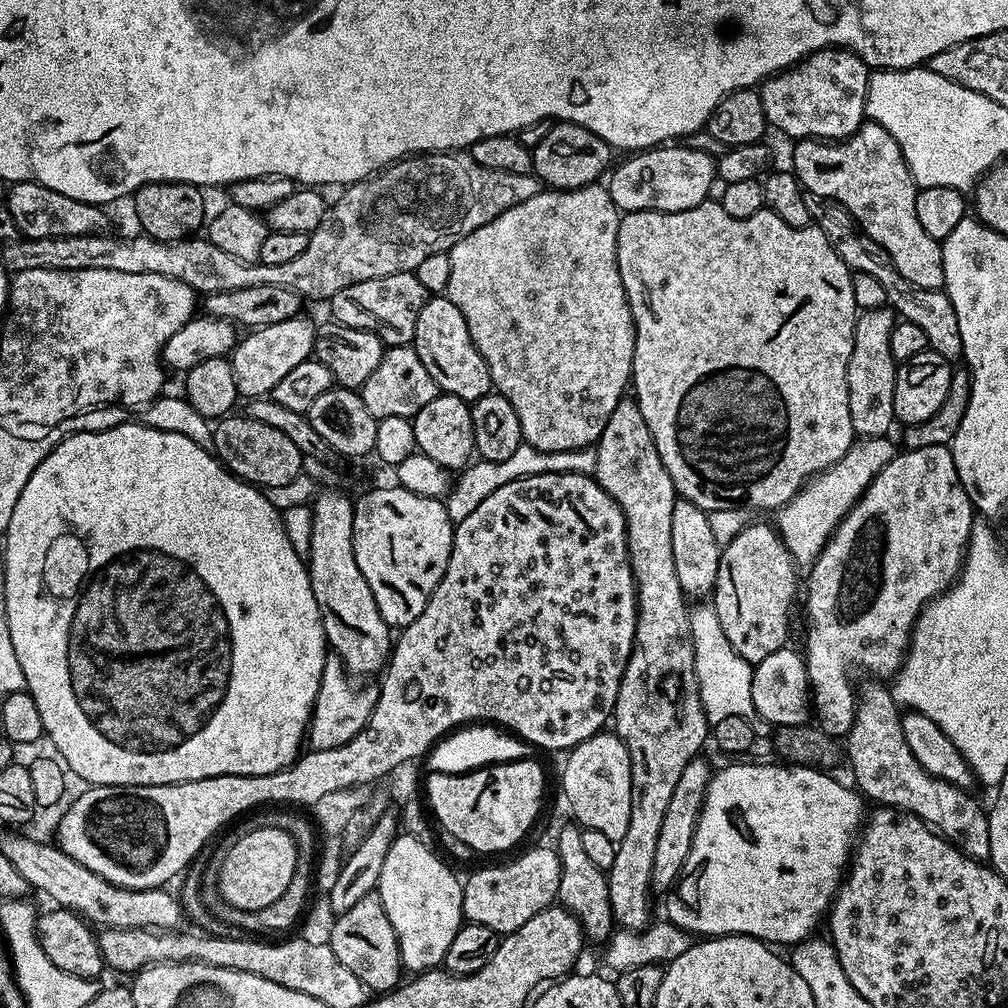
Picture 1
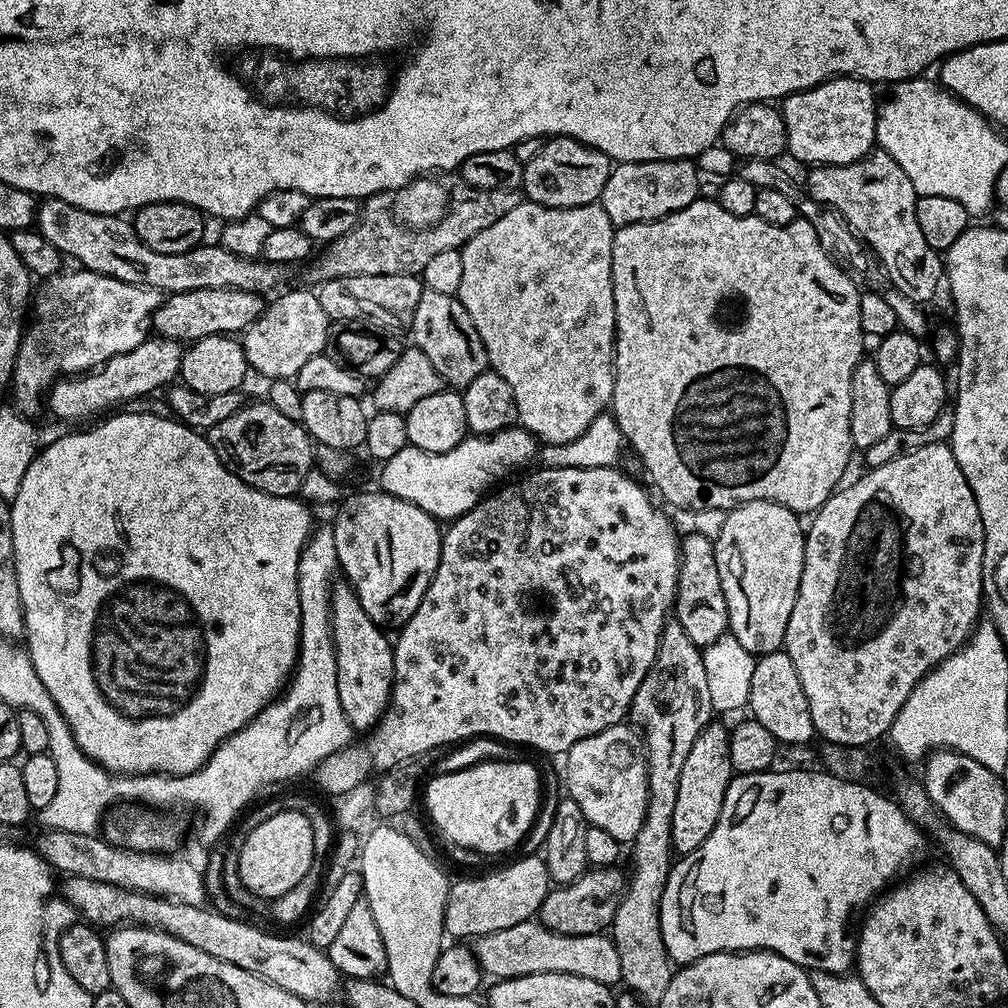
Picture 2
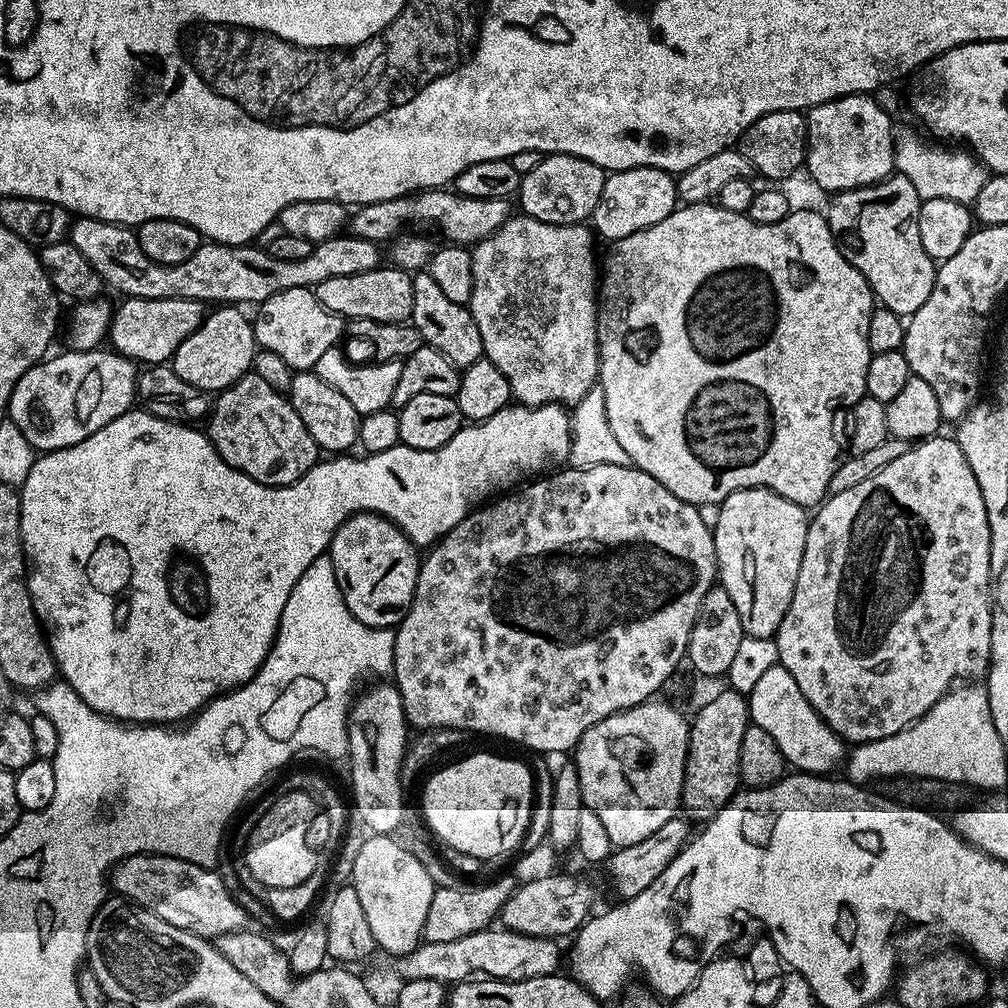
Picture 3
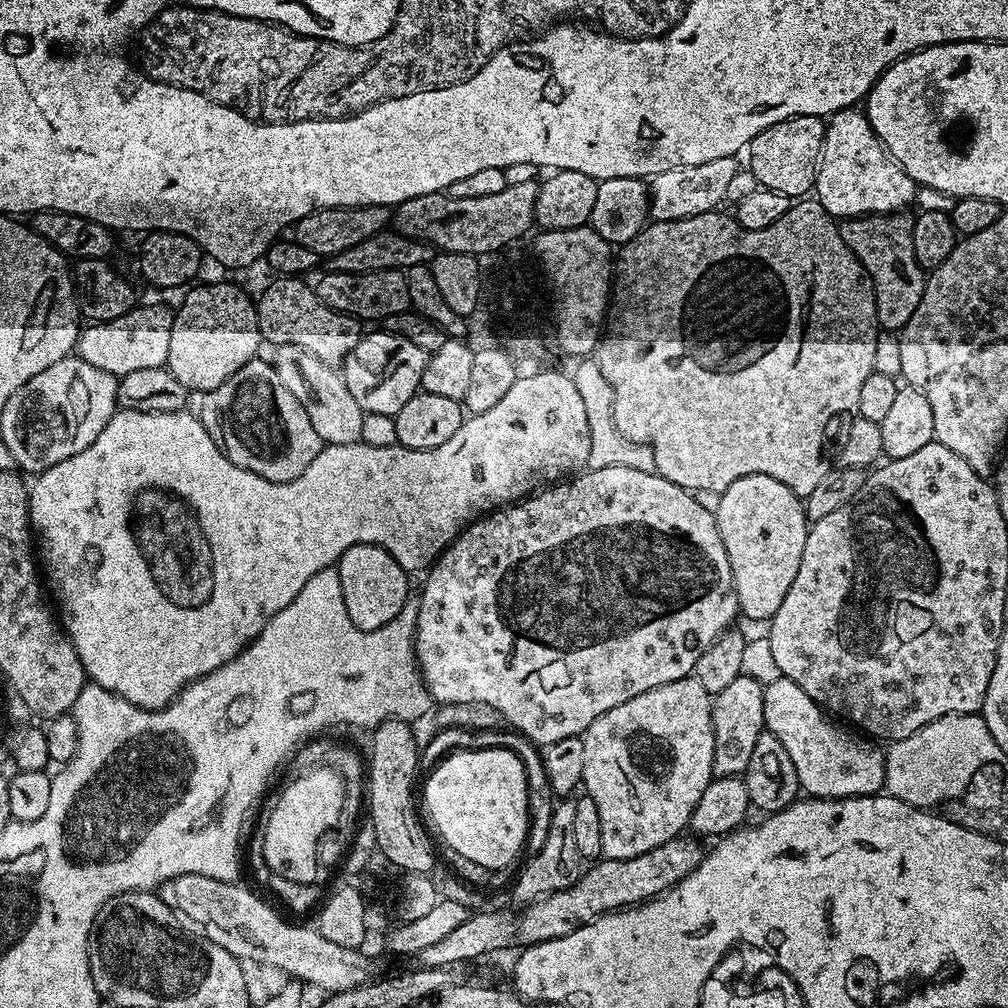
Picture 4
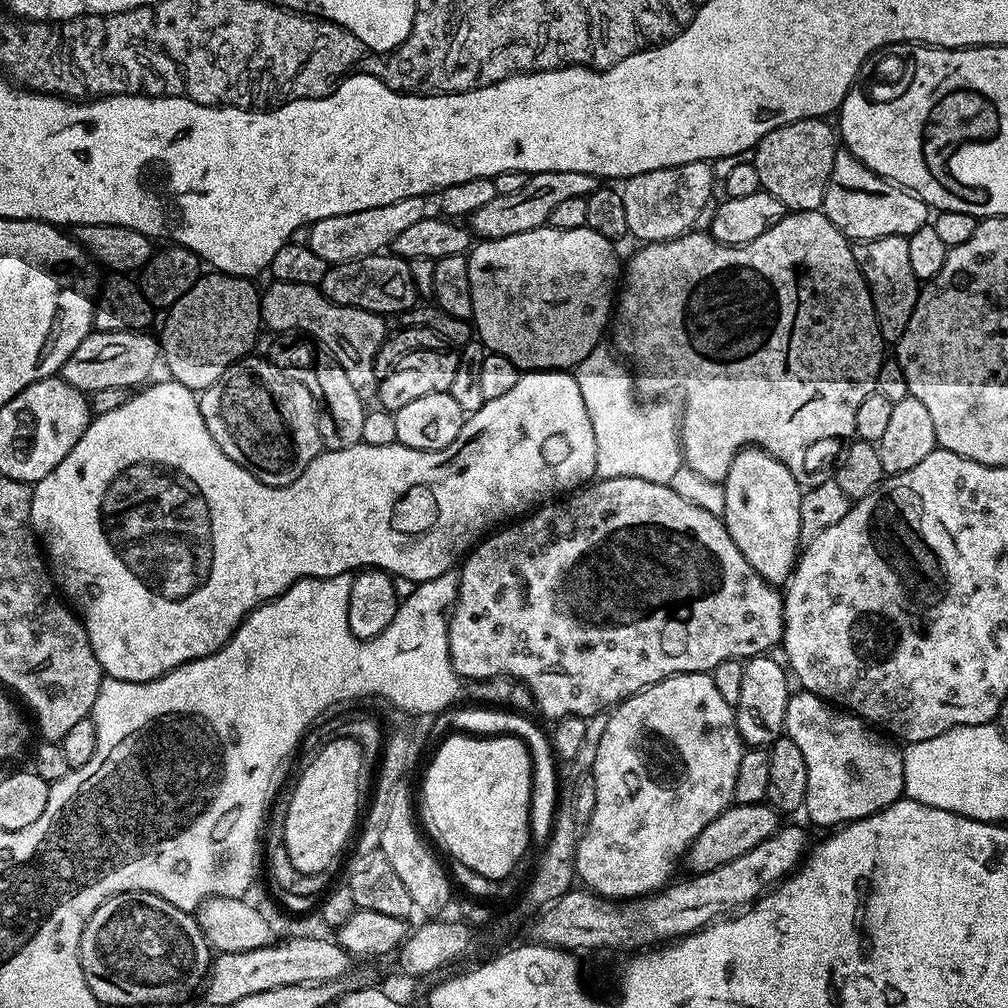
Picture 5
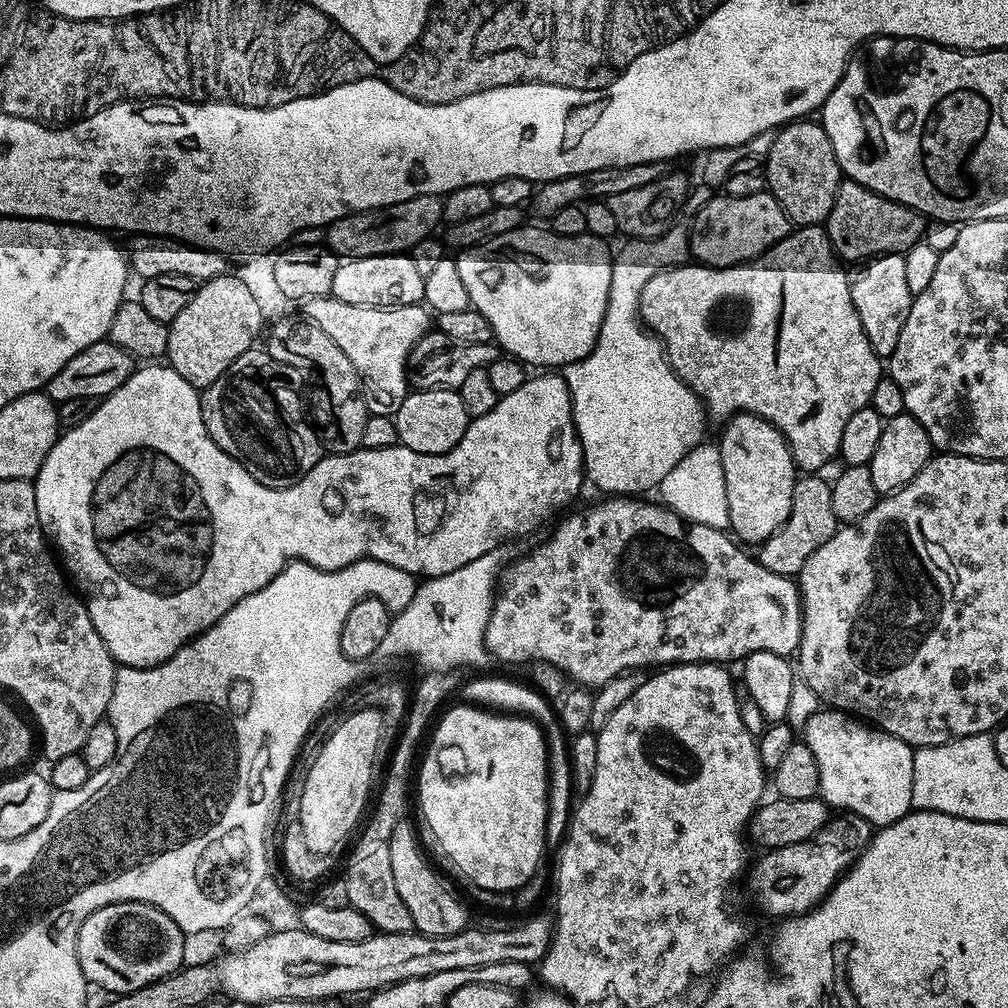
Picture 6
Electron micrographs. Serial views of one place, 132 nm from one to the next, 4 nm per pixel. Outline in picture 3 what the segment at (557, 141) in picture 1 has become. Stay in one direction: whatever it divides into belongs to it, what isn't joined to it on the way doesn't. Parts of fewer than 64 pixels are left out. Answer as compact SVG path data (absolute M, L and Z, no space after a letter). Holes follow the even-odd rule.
M561 152L545 155L534 170L521 175L519 211L530 218L538 218L538 222L551 224L583 224L591 221L598 198L602 198L605 175L605 169L594 162L586 162L586 158Z

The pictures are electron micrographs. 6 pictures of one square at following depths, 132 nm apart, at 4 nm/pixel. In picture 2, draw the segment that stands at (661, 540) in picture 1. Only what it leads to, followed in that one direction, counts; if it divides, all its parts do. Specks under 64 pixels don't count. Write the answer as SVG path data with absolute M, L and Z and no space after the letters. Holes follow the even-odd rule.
M665 623L656 661L646 674L642 686L638 686L630 709L631 719L636 719L644 727L644 744L648 747L646 807L642 830L638 830L635 840L630 844L632 876L630 872L626 891L610 925L610 935L618 950L623 987L635 992L648 1006L659 1005L666 986L670 986L674 971L673 961L668 959L668 947L664 945L664 930L660 926L660 899L674 856L672 819L682 762L686 762L690 746L694 746L698 734L710 723L714 712L703 656L703 651L690 642L686 630L680 624Z

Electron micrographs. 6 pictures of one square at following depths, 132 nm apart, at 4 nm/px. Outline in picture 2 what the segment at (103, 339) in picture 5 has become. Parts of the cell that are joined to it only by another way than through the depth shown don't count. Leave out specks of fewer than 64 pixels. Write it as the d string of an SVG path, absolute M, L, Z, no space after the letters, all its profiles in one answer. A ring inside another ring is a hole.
M199 288L185 292L173 292L161 303L152 318L152 328L163 339L177 342L195 342L204 336L227 336L243 333L262 315L266 300L261 293L233 288Z

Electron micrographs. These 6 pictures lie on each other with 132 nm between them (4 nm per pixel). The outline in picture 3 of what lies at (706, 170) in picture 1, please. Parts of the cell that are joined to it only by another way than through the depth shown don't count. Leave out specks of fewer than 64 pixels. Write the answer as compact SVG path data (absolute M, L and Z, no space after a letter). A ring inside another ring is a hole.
M631 168L621 172L608 172L602 186L602 198L594 210L590 224L601 241L615 242L662 222L678 207L676 176L661 168Z

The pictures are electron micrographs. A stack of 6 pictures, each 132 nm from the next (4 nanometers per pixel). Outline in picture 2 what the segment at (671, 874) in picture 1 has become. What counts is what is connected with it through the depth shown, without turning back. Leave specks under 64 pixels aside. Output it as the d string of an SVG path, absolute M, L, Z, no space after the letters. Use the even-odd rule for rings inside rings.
M710 722L700 731L686 762L682 762L682 774L678 778L678 798L674 798L672 819L672 847L677 853L687 854L698 850L710 838L714 826L719 822L726 798L728 783L734 775L730 762L729 729Z

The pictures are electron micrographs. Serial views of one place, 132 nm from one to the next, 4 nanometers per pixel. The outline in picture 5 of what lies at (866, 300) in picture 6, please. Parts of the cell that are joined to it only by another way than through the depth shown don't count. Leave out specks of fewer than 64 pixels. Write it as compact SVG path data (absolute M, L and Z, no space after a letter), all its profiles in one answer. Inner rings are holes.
M907 236L861 240L852 244L852 253L872 295L881 340L885 342L900 340L902 334L906 334L910 314L914 314L914 306L921 290L914 269L910 266L910 246Z

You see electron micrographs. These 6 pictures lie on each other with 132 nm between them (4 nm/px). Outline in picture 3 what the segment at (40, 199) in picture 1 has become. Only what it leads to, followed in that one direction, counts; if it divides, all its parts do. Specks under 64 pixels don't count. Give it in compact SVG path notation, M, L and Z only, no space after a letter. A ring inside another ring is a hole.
M81 216L73 219L70 229L70 242L98 270L98 274L104 279L105 285L109 289L117 288L124 292L125 297L146 298L147 300L157 300L158 298L174 298L175 300L198 300L209 302L216 306L245 306L252 304L258 306L266 298L278 294L282 290L294 290L295 288L315 289L317 284L326 282L326 278L343 278L349 274L366 274L366 270L374 270L381 267L380 260L381 245L375 244L373 240L367 240L361 236L351 234L341 234L326 238L322 243L315 245L306 258L301 258L295 262L285 262L282 258L274 258L263 248L249 246L246 244L213 244L211 242L201 243L200 248L186 262L165 266L146 258L142 246L138 242L135 231L131 227L122 224L111 224L102 222L98 218Z

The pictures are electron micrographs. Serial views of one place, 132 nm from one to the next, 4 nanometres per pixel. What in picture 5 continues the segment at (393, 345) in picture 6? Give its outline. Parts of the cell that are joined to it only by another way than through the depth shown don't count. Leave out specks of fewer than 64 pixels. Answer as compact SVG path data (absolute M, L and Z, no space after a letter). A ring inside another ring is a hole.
M278 280L269 285L260 297L260 318L269 333L305 332L328 350L342 370L346 370L346 378L350 378L355 388L367 390L377 383L375 364L376 355L384 344L383 315L330 302L315 284Z

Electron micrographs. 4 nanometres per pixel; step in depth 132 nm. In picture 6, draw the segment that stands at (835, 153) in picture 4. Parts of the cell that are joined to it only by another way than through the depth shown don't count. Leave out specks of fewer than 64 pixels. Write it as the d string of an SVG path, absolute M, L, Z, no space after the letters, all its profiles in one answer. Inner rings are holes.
M844 178L836 191L834 206L826 221L826 231L832 249L841 261L863 262L872 256L907 252L910 246L921 243L925 223L925 217L907 204L887 200L874 190Z

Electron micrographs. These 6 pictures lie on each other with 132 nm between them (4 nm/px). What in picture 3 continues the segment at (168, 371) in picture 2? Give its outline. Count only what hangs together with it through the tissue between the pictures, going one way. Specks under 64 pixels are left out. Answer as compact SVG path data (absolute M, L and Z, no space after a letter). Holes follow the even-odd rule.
M64 350L61 356L49 355L32 365L14 386L12 396L8 400L6 409L7 419L22 430L26 442L37 453L57 452L59 448L69 448L102 430L114 418L129 411L132 402L137 399L138 365L134 360L127 360L125 356L111 350L93 350L90 352L74 352Z

